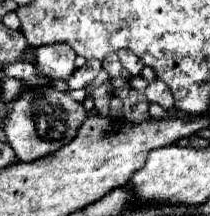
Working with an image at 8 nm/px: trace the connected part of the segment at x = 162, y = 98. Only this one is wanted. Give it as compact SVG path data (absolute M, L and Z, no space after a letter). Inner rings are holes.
M154 80L154 82L148 86L148 90L146 90L146 98L148 98L150 102L160 104L160 106L166 108L166 110L170 110L170 108L174 106L174 98L172 98L170 88L166 88L166 84L160 82L160 80Z

